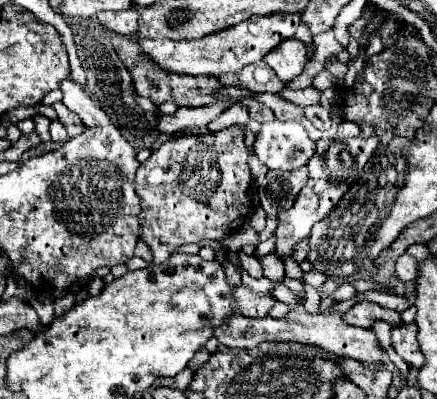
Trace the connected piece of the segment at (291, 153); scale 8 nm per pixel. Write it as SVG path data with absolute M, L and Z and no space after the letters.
M272 120L272 122L262 124L262 132L256 136L256 142L254 142L254 152L256 152L258 160L262 164L266 164L268 168L292 172L292 170L304 166L314 156L316 144L310 140L310 136L302 124Z

